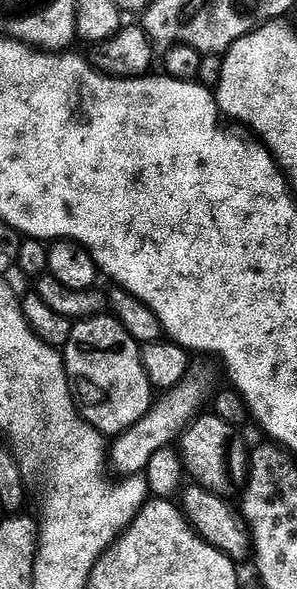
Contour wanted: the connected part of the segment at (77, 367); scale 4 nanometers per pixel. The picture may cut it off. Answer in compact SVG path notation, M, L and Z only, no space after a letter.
M102 313L74 322L63 358L81 417L102 435L121 435L138 423L152 406L155 388L142 367L139 344L112 314Z

